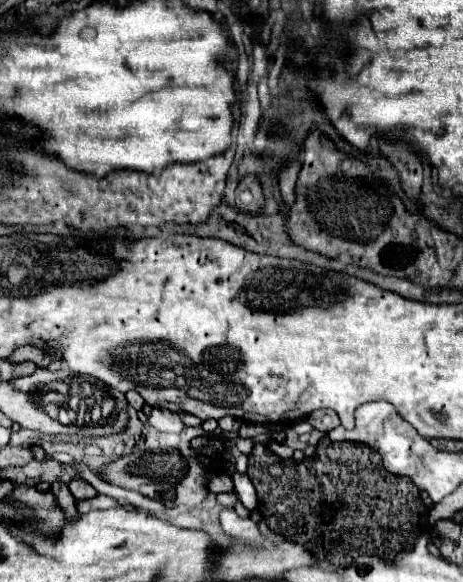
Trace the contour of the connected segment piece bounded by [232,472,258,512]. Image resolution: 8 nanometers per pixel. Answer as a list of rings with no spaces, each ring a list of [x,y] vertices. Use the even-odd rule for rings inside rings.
[[[234,472],[232,480],[234,480],[234,490],[236,490],[240,502],[246,506],[246,510],[250,510],[250,512],[256,510],[256,504],[258,504],[256,502],[256,490],[254,490],[250,478],[248,476],[240,476],[238,472]]]

